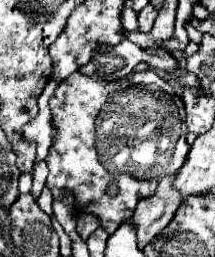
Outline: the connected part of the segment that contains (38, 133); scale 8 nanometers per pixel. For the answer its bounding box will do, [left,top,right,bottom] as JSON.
[24,82,54,160]

